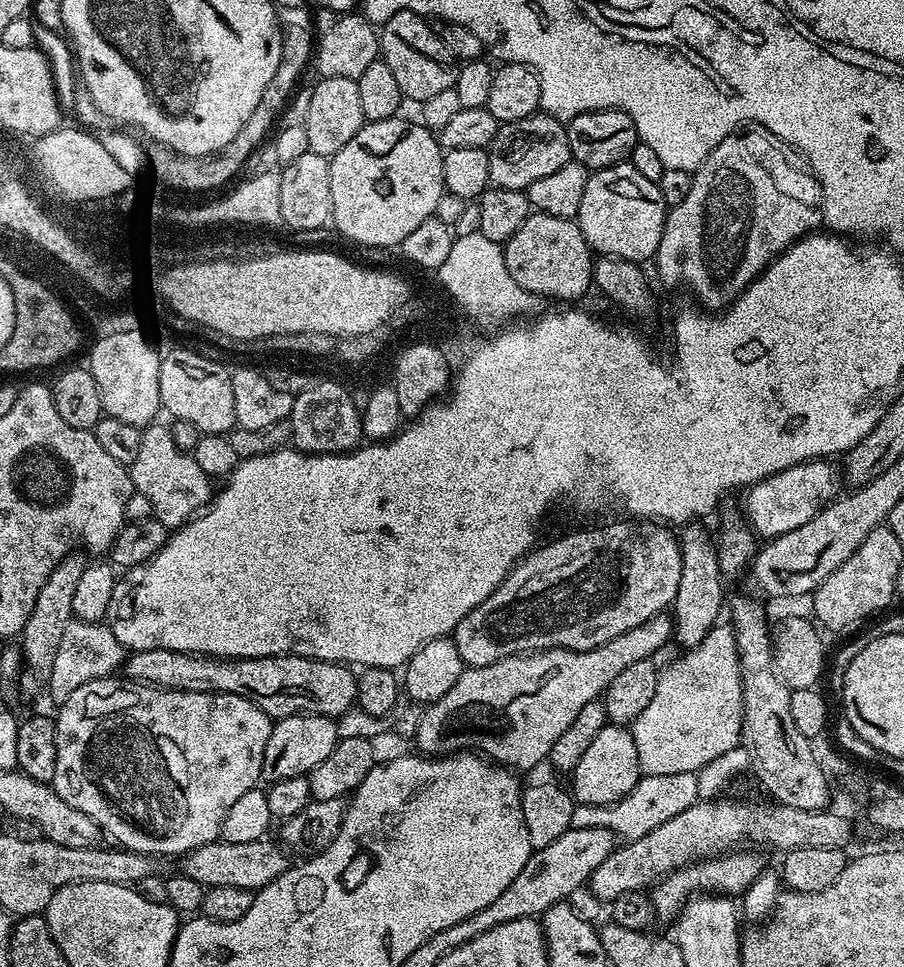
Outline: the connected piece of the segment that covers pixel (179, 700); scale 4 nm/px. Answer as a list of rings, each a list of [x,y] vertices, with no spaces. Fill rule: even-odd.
[[[119,675],[103,676],[100,680],[94,682],[86,682],[82,686],[78,686],[78,690],[74,690],[74,694],[70,694],[70,698],[66,698],[66,702],[59,705],[58,711],[55,713],[56,737],[58,738],[58,762],[54,766],[54,778],[50,787],[58,794],[58,798],[62,798],[62,802],[70,802],[70,806],[74,806],[74,810],[82,810],[82,814],[86,814],[90,818],[94,818],[94,822],[100,827],[101,833],[105,837],[113,836],[115,843],[119,847],[130,852],[142,852],[151,854],[153,857],[170,856],[172,854],[183,854],[194,850],[198,846],[206,846],[213,844],[214,841],[220,839],[220,831],[222,830],[222,822],[226,818],[226,810],[230,810],[230,806],[234,806],[234,802],[238,802],[238,798],[242,798],[242,794],[246,794],[246,790],[257,787],[262,780],[262,758],[266,754],[266,746],[270,742],[270,734],[272,733],[272,725],[274,723],[271,716],[258,707],[252,700],[248,700],[245,696],[238,694],[226,694],[225,692],[187,692],[186,690],[176,690],[174,688],[153,688],[151,684],[142,684],[138,680],[130,680],[121,678]]]

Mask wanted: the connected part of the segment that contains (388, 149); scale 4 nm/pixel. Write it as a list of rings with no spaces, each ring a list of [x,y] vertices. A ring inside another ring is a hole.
[[[393,118],[365,123],[363,128],[328,160],[330,198],[332,199],[331,223],[348,240],[365,244],[368,248],[395,249],[426,218],[436,215],[438,198],[444,196],[442,162],[444,152],[439,139],[423,123],[411,124],[408,120]]]

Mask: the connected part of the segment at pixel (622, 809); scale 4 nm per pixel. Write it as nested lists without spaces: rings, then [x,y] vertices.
[[[678,773],[668,775],[643,775],[630,794],[623,796],[616,804],[577,803],[571,812],[571,824],[576,829],[608,828],[621,841],[632,843],[645,837],[650,830],[662,822],[670,821],[675,815],[699,803],[697,773]]]

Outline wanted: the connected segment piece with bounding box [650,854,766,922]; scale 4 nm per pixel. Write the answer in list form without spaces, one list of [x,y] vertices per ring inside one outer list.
[[[740,854],[698,860],[657,880],[650,889],[653,913],[659,919],[661,916],[662,919],[672,922],[679,917],[684,905],[697,894],[723,894],[729,898],[736,898],[747,892],[748,887],[758,879],[761,872],[765,871],[766,864],[760,856],[736,855]]]

